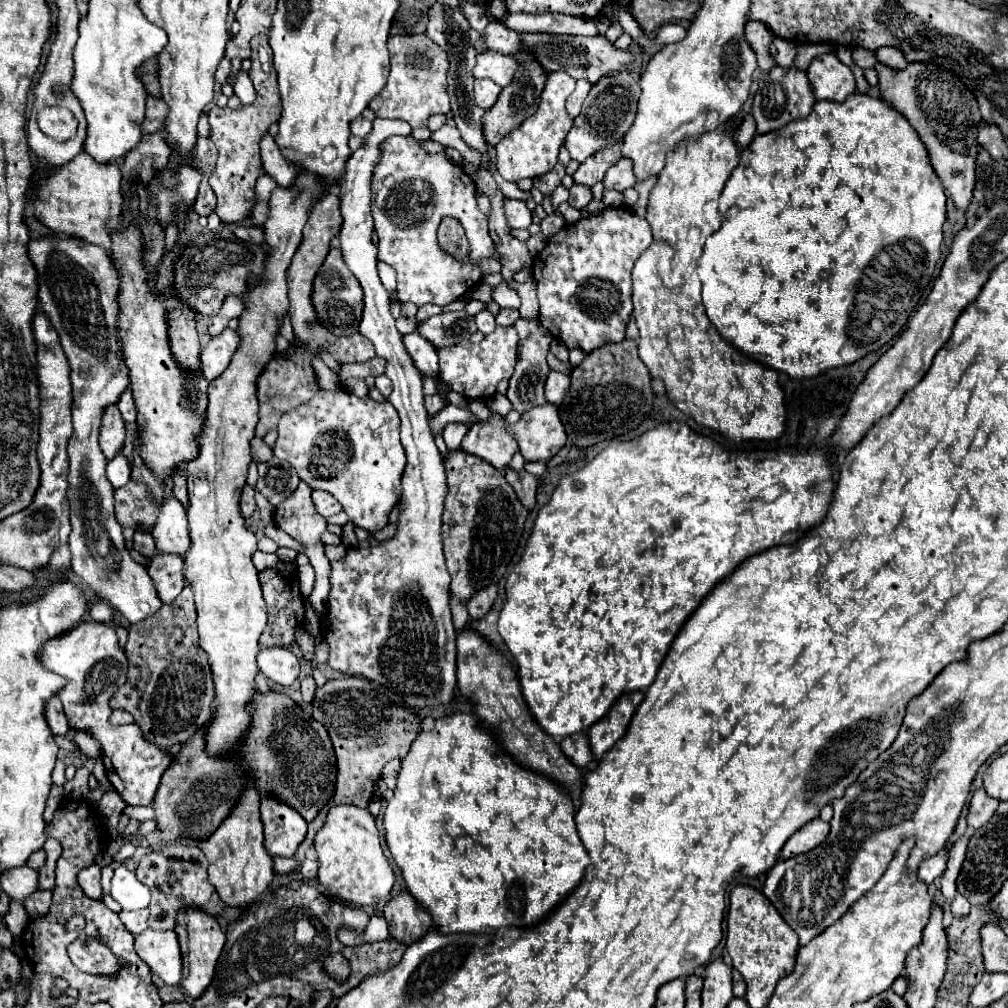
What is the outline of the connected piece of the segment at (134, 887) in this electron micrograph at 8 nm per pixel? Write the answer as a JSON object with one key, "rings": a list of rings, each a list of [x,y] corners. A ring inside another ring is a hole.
{"rings":[[[123,864],[115,868],[111,878],[111,896],[121,904],[123,910],[141,910],[149,906],[147,886],[141,884]]]}

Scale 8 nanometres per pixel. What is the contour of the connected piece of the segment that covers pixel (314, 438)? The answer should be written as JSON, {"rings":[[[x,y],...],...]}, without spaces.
{"rings":[[[321,388],[307,404],[301,404],[299,408],[293,408],[281,416],[277,426],[279,438],[273,444],[273,454],[279,460],[289,462],[291,468],[297,470],[299,478],[309,484],[309,488],[327,490],[333,494],[355,526],[365,528],[367,532],[375,532],[387,526],[387,516],[401,496],[401,474],[407,458],[399,440],[399,426],[399,414],[389,400],[375,402],[369,396],[353,396],[345,388]]]}

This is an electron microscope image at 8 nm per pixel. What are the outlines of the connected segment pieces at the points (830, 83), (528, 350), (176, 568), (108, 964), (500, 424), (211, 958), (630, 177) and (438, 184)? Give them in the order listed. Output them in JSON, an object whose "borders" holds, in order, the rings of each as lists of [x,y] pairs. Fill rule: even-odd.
{"borders":[[[[833,52],[813,58],[807,74],[817,100],[843,102],[851,92],[855,92],[853,72]]],[[[519,318],[515,322],[515,330],[519,332],[519,356],[517,356],[517,366],[515,366],[515,372],[509,380],[509,388],[507,388],[505,396],[511,400],[513,410],[523,414],[523,412],[531,410],[533,406],[547,402],[545,396],[543,396],[545,378],[547,378],[547,372],[549,372],[545,356],[547,356],[547,350],[549,350],[553,336],[537,320],[525,320],[525,318]]],[[[159,552],[147,566],[147,572],[155,582],[155,588],[163,604],[171,604],[179,596],[179,592],[185,588],[181,556],[167,556]]],[[[81,934],[75,942],[71,942],[67,952],[71,962],[83,972],[91,972],[97,976],[113,976],[121,968],[113,952],[87,934]]],[[[493,414],[491,420],[477,422],[469,428],[469,434],[461,442],[461,450],[503,470],[517,452],[517,442],[507,432],[505,418]]],[[[185,908],[183,912],[179,912],[175,922],[177,922],[175,934],[179,936],[181,954],[183,954],[181,986],[189,998],[197,998],[207,990],[207,986],[213,980],[215,964],[217,964],[217,958],[219,958],[223,944],[225,944],[225,932],[219,928],[217,920],[209,912],[205,912],[203,908]]],[[[619,160],[615,162],[605,178],[603,178],[603,186],[605,190],[627,190],[631,186],[635,186],[637,180],[635,180],[635,174],[631,170],[631,162],[629,160]]],[[[391,136],[381,144],[381,158],[377,160],[377,166],[373,168],[371,176],[373,186],[373,204],[371,214],[375,220],[375,232],[379,236],[377,244],[377,260],[383,260],[391,264],[397,270],[397,298],[399,302],[413,302],[415,306],[423,304],[437,304],[445,306],[449,302],[455,302],[461,298],[473,284],[481,280],[481,270],[473,264],[473,260],[493,256],[495,246],[489,238],[487,228],[487,216],[479,212],[475,196],[475,184],[469,174],[459,164],[453,164],[447,160],[445,154],[429,154],[421,148],[421,144],[413,136]],[[443,216],[457,218],[461,226],[465,228],[465,236],[469,240],[469,260],[461,262],[447,252],[443,252],[437,244],[437,226]]]]}

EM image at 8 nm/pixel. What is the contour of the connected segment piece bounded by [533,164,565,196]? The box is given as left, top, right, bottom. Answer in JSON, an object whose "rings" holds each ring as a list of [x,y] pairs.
{"rings":[[[555,164],[555,168],[539,178],[533,180],[533,188],[537,188],[541,194],[549,196],[559,184],[561,184],[561,178],[565,176],[565,166],[563,164]]]}

